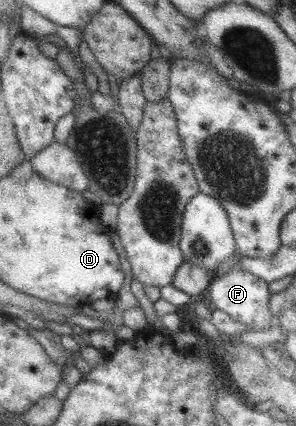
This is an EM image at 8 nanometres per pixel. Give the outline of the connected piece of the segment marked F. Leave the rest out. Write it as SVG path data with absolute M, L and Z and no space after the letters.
M234 267L227 275L224 275L224 278L213 278L207 290L212 308L224 311L235 322L244 324L247 329L262 331L271 326L271 315L268 310L268 299L271 293L268 292L268 283L264 280L257 279L254 275Z

